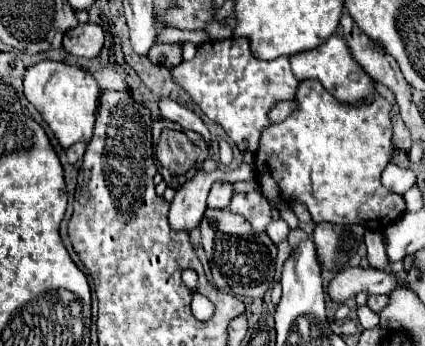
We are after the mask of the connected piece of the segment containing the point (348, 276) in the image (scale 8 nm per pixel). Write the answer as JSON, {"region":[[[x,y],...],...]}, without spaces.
{"region":[[[349,267],[333,275],[331,285],[329,285],[329,297],[335,303],[343,303],[361,291],[367,291],[369,295],[381,295],[381,293],[387,295],[389,289],[397,285],[397,281],[405,283],[395,273],[379,273],[377,269],[371,269],[371,267],[369,269]]]}

